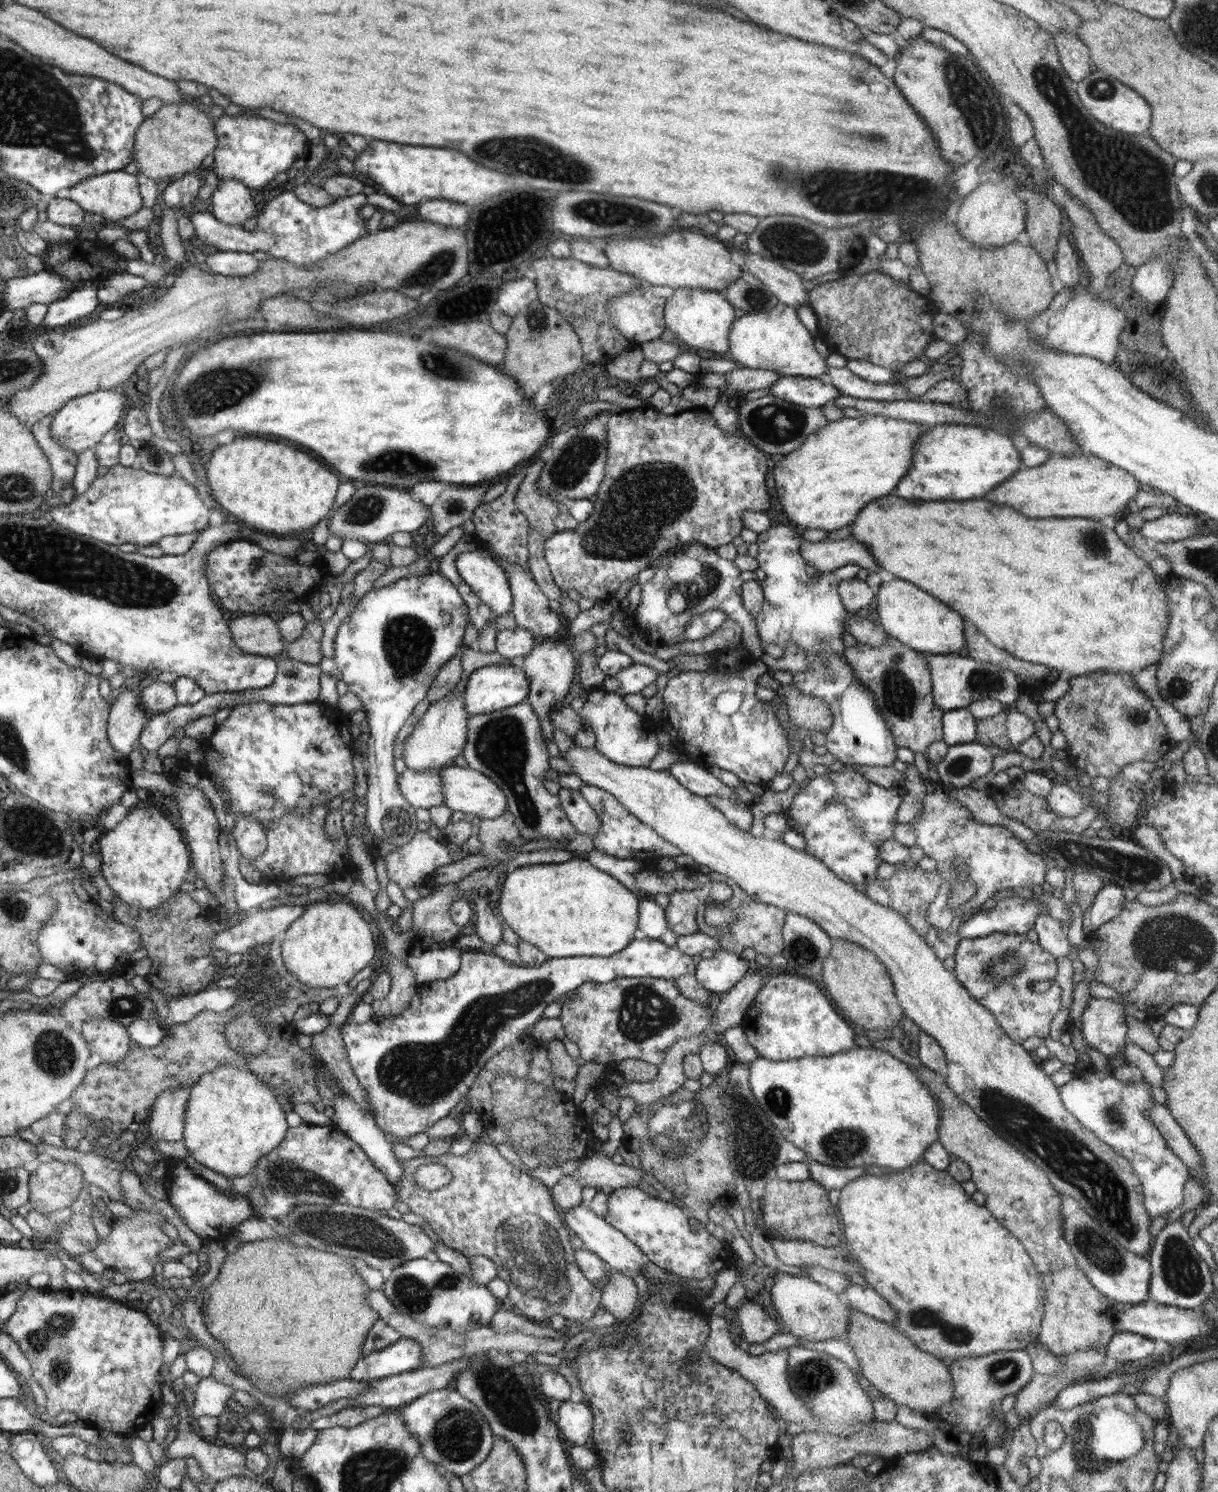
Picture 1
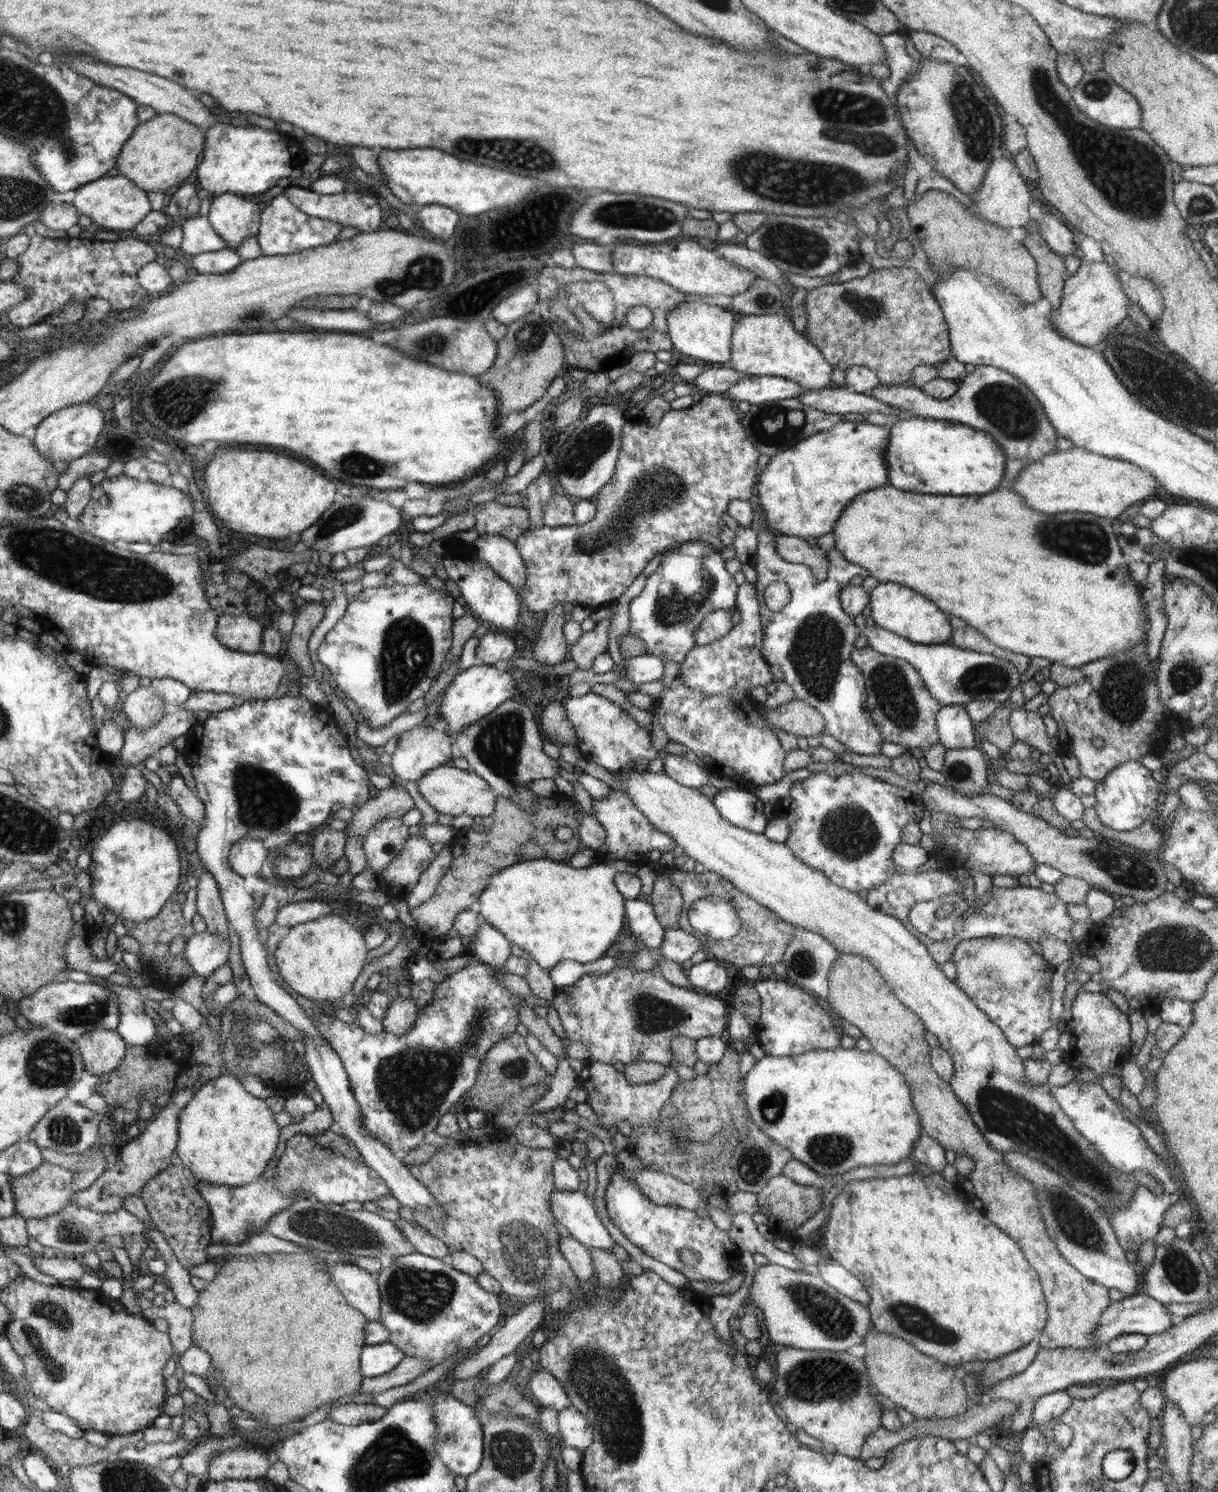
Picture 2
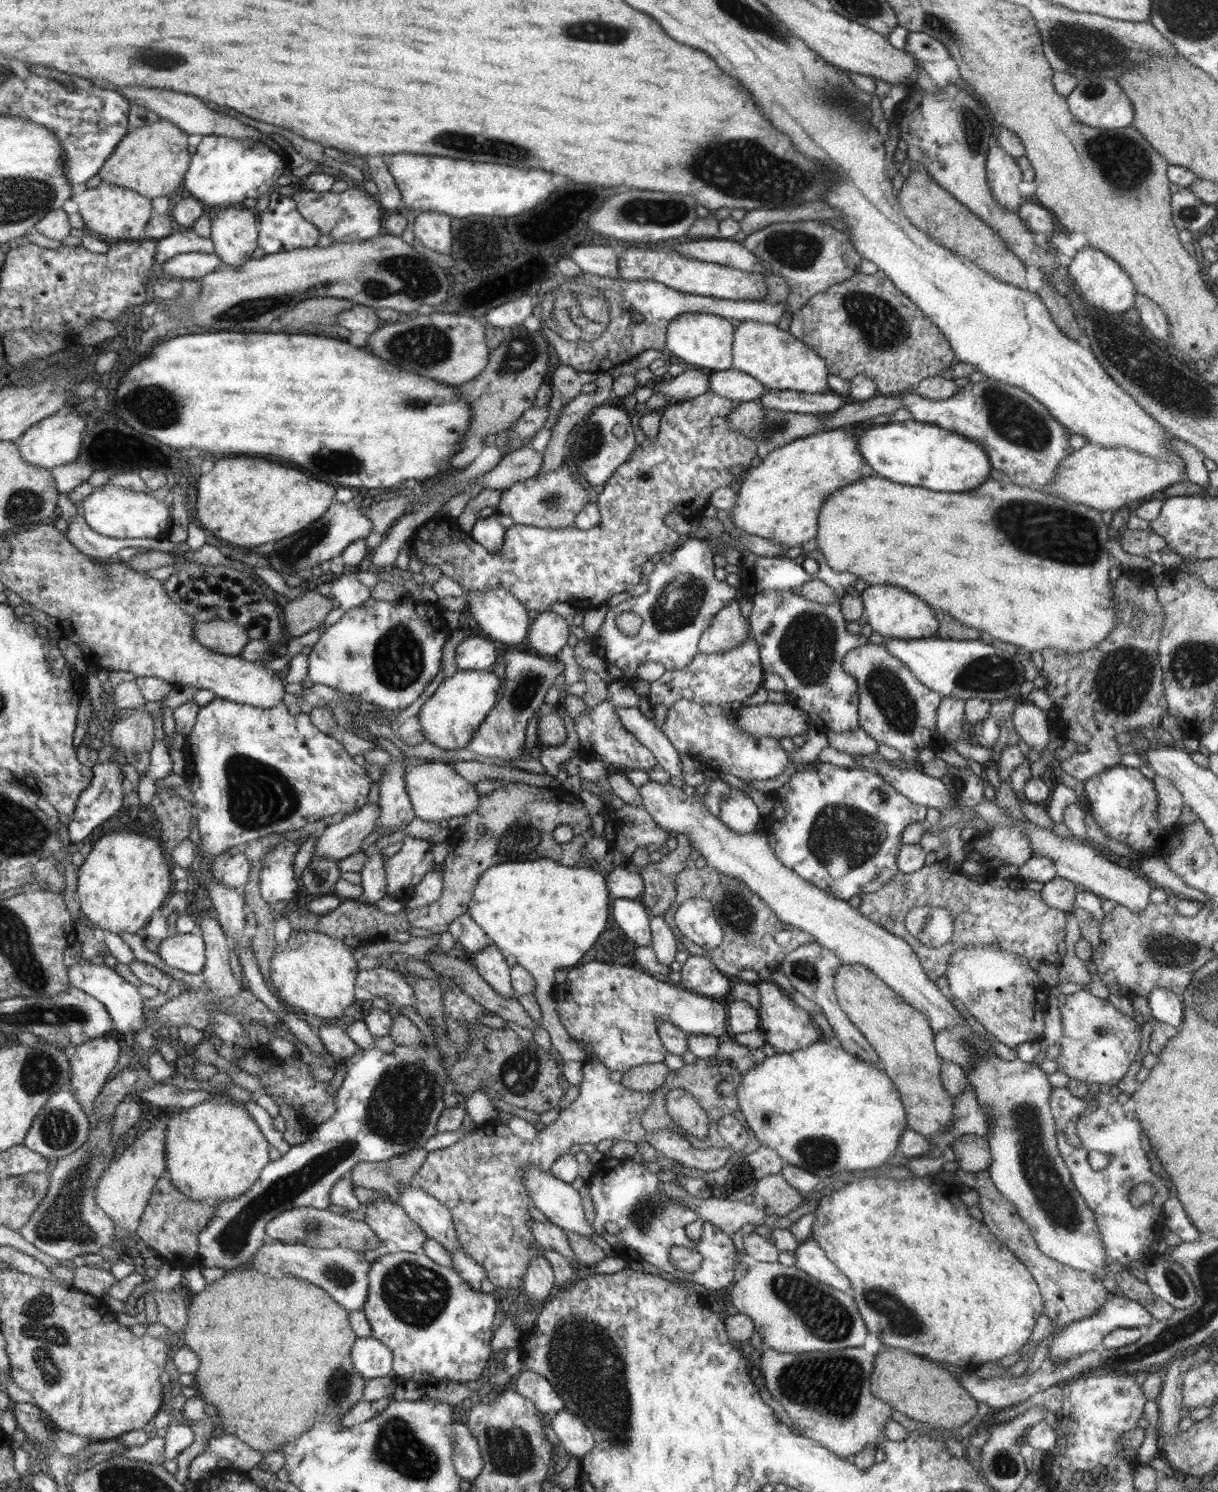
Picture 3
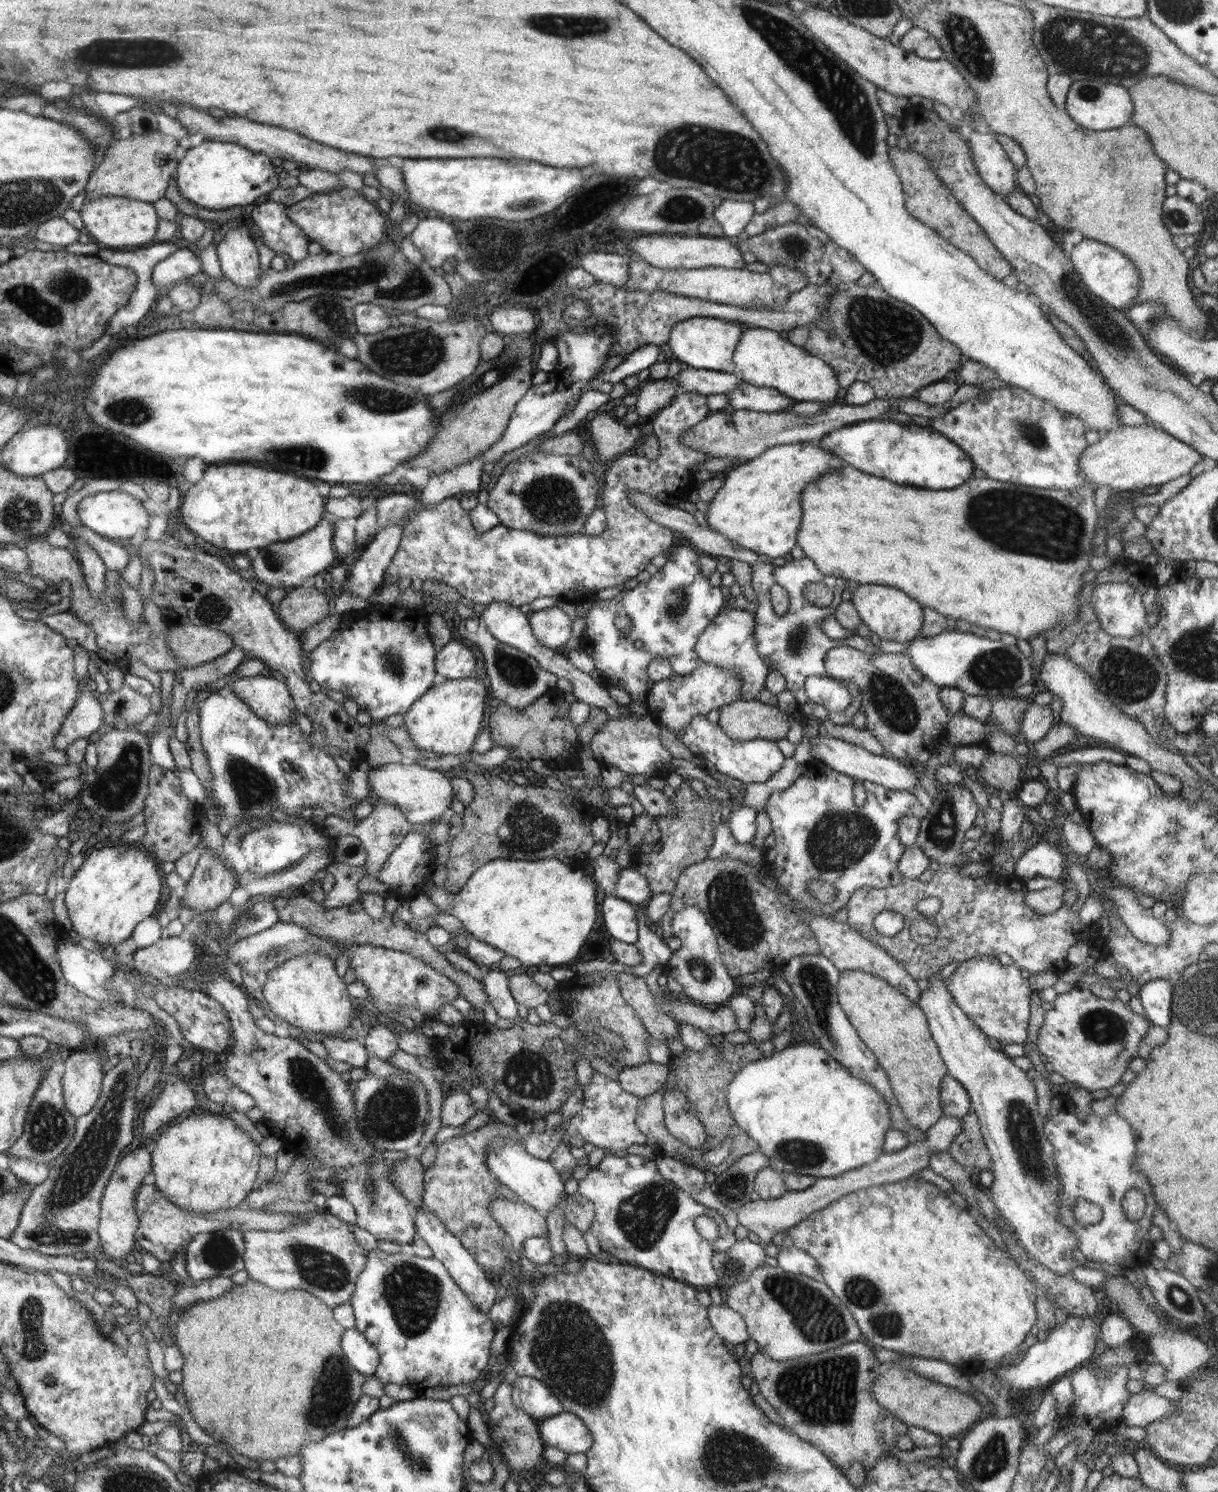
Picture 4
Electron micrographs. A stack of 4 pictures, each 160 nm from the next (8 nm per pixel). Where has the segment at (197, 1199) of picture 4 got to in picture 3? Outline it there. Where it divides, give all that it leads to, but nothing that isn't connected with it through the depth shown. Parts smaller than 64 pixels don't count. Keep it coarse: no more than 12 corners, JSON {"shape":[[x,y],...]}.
{"shape":[[218,1092],[173,1110],[166,1172],[194,1201],[249,1192],[270,1144]]}

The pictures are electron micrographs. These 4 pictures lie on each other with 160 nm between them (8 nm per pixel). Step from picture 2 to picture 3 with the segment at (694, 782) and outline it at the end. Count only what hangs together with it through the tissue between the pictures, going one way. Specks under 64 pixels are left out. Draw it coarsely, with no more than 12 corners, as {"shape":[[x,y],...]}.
{"shape":[[615,706],[624,728],[681,776],[680,753],[638,707]]}

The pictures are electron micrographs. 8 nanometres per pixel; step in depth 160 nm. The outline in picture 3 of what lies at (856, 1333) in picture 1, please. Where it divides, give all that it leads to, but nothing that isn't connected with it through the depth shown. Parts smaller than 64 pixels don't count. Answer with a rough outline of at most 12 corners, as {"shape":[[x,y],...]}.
{"shape":[[878,1342],[872,1394],[956,1430],[978,1402],[935,1361]]}

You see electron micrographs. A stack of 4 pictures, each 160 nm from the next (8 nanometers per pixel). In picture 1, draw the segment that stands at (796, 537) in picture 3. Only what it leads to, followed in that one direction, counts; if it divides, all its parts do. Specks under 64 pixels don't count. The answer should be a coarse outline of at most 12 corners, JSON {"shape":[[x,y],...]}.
{"shape":[[830,421],[775,462],[795,531],[850,525],[892,494],[927,429]]}

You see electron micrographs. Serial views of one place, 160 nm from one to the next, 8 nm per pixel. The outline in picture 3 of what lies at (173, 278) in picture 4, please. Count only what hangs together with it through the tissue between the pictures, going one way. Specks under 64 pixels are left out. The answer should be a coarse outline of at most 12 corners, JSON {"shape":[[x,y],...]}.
{"shape":[[214,254],[176,255],[162,272],[176,279],[198,279],[221,266]]}

